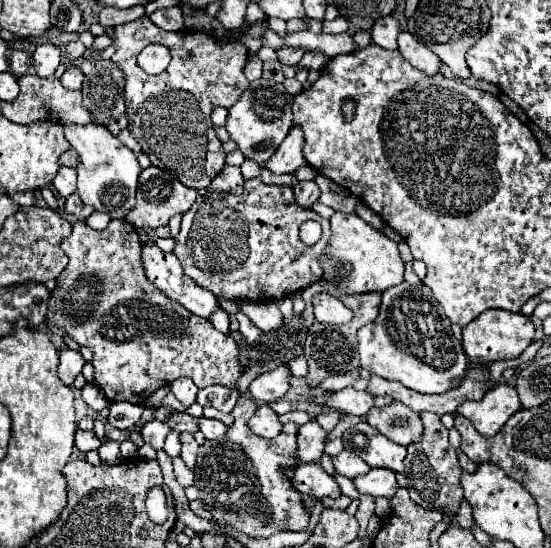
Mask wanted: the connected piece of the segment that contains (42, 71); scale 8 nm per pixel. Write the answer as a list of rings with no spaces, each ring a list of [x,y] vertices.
[[[51,43],[39,45],[33,53],[33,67],[39,77],[51,77],[57,71],[59,61],[61,61],[61,51]]]

